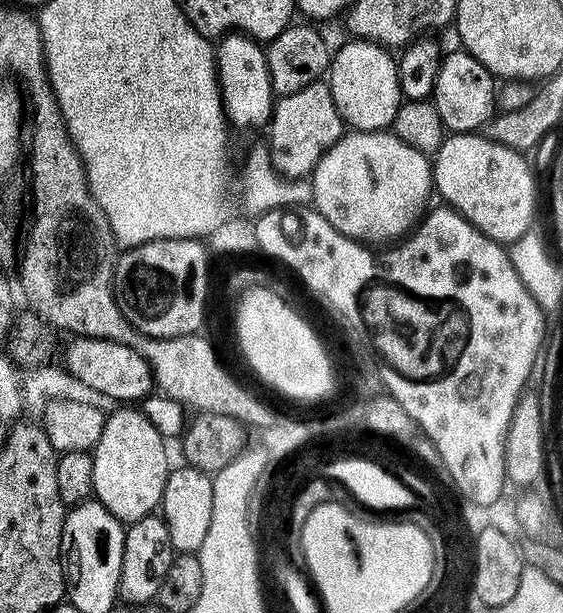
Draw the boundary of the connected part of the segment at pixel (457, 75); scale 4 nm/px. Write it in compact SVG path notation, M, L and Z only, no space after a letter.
M465 49L457 50L451 55L441 56L432 102L447 132L478 133L496 114L496 79L485 65L476 61L476 57L469 55Z

